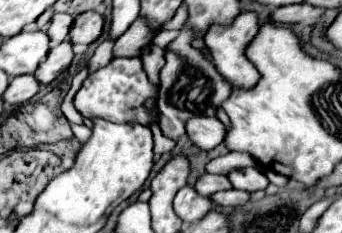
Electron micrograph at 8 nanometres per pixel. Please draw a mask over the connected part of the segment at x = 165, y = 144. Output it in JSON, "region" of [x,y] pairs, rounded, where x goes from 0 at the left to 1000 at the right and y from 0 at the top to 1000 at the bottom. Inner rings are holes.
{"region":[[[444,524],[436,549],[442,554],[447,575],[450,601],[447,648],[453,661],[474,665],[491,657],[512,631],[515,614],[474,575],[459,528]]]}

